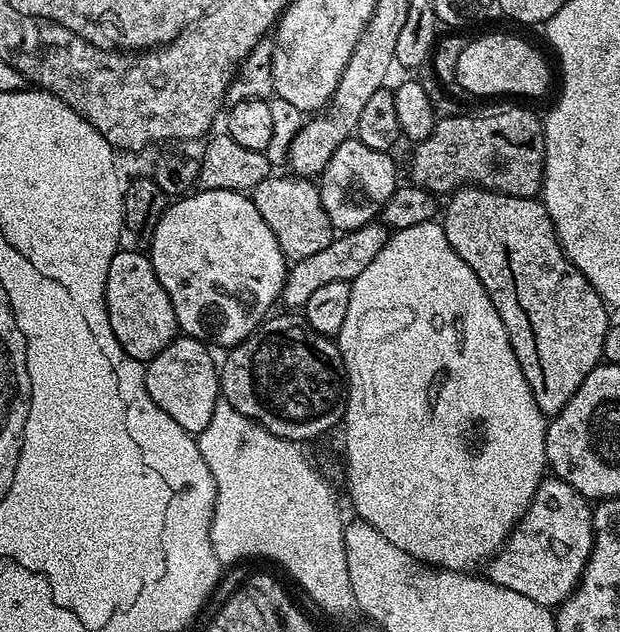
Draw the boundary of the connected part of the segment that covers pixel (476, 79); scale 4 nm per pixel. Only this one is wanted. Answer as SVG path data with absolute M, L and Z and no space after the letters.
M489 32L486 36L472 37L459 54L455 84L473 96L541 96L549 88L549 68L527 41L505 32Z

